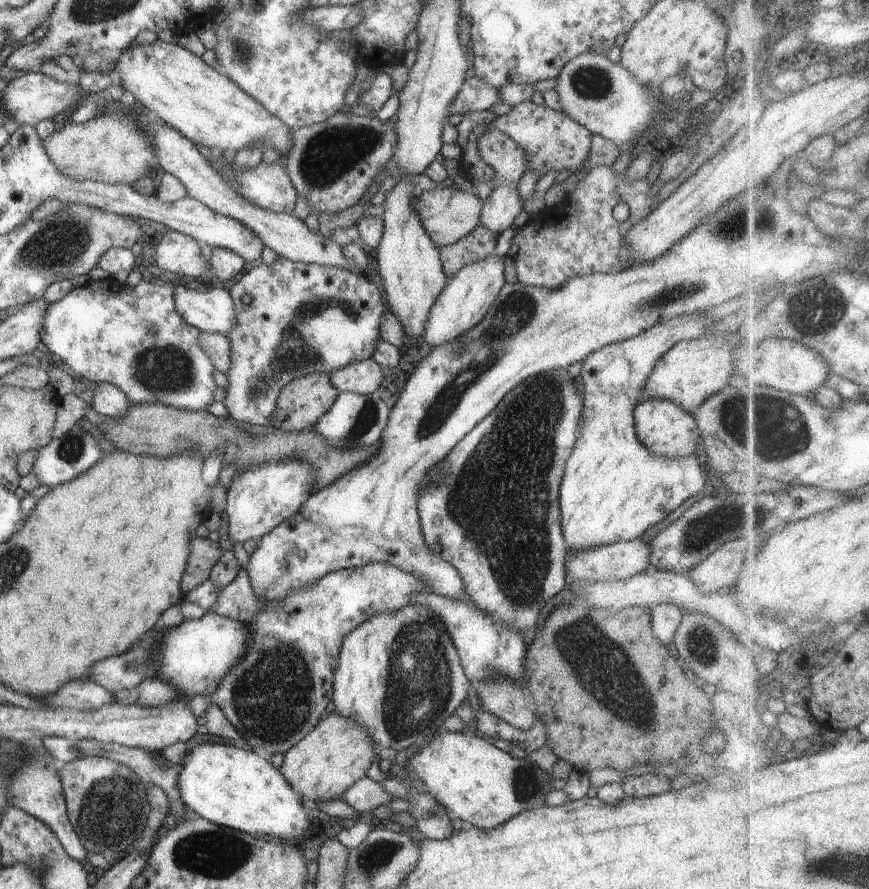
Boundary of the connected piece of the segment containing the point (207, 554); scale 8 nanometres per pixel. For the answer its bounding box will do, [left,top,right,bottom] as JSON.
[181,537,224,595]

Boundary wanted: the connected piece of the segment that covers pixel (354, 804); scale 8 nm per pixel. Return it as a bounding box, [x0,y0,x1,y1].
[339,776,394,814]

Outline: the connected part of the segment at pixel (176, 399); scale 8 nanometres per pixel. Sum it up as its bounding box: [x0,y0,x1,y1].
[41,276,218,411]

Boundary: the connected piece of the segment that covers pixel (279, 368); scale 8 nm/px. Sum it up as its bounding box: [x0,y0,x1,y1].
[223,256,390,427]

